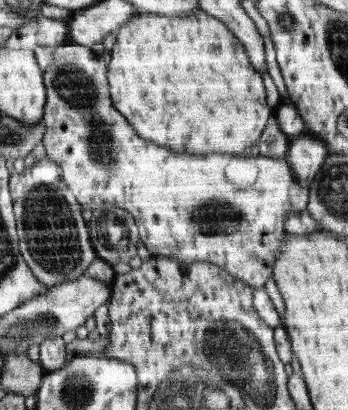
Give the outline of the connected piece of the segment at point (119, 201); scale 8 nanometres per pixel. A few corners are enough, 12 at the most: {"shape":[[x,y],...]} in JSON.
{"shape":[[55,47],[42,143],[152,254],[272,278],[309,186],[287,155],[179,154]]}

